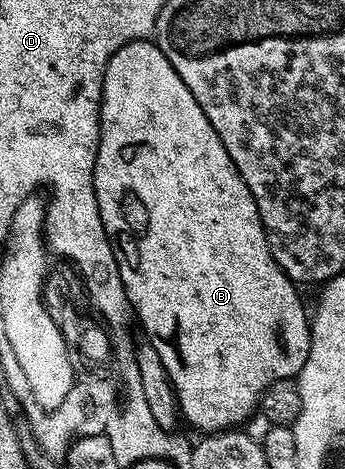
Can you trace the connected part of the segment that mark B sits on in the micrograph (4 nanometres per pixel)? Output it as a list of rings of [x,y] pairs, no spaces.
[[[149,39],[134,40],[118,48],[111,56],[106,67],[106,77],[102,87],[102,110],[98,130],[98,157],[94,163],[94,199],[97,219],[102,221],[106,237],[114,251],[114,257],[120,270],[120,278],[124,282],[129,307],[133,315],[138,315],[142,328],[146,331],[145,339],[160,354],[160,362],[164,362],[164,370],[168,370],[170,384],[177,397],[177,407],[183,421],[192,427],[199,428],[199,433],[213,434],[237,429],[245,425],[247,420],[260,408],[262,391],[272,382],[289,380],[297,377],[304,366],[310,349],[310,320],[308,308],[302,305],[298,297],[299,285],[284,274],[282,267],[272,258],[272,250],[268,246],[266,231],[258,213],[256,202],[244,182],[244,178],[236,170],[232,158],[228,158],[228,150],[224,150],[224,142],[212,130],[212,122],[200,110],[196,98],[184,86],[180,74],[164,58],[157,43]]]

